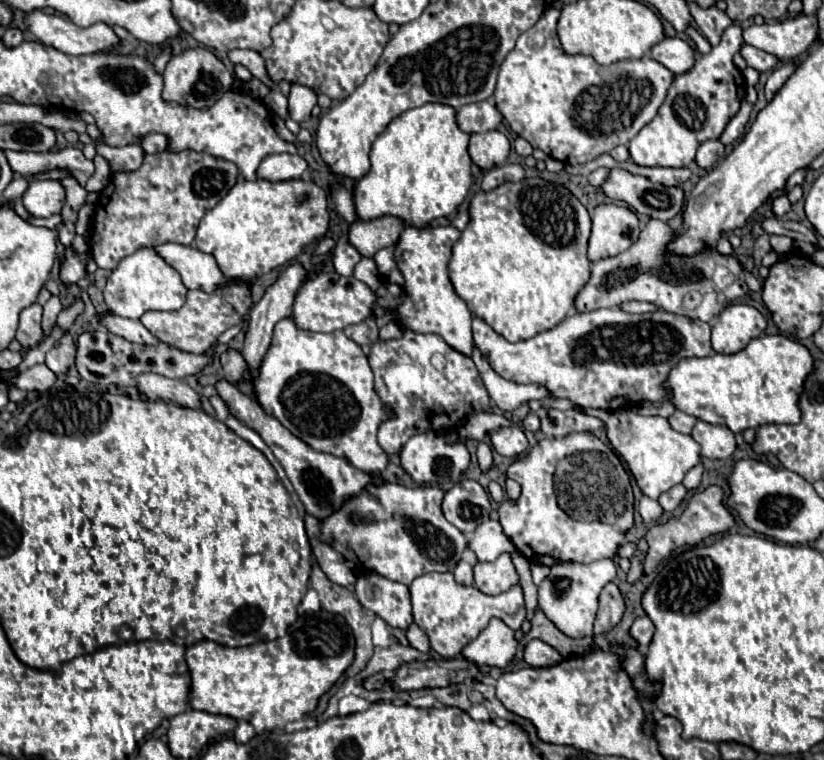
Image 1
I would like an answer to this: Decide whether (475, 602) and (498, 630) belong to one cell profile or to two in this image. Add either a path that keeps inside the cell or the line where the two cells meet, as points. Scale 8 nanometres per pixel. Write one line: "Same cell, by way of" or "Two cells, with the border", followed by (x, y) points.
Two cells, with the border (461, 655), (463, 648), (471, 640), (475, 640), (493, 618), (500, 618), (514, 632)

